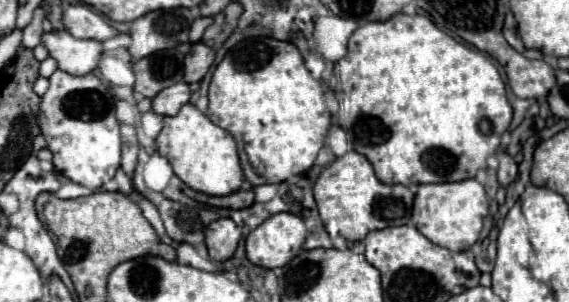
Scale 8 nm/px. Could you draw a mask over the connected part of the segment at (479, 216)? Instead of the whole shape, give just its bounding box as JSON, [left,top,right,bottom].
[412,178,488,252]

